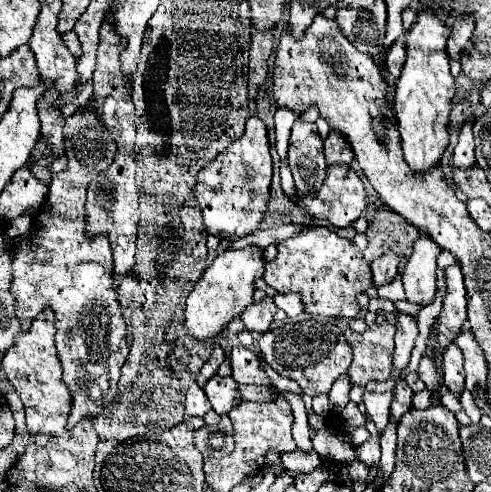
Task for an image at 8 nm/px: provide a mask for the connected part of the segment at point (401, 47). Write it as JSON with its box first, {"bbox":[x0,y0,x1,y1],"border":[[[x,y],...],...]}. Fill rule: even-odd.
{"bbox":[383,37,405,79],"border":[[[405,37],[397,39],[397,43],[393,43],[393,47],[389,47],[389,55],[385,57],[383,67],[389,71],[391,77],[397,79],[401,75],[403,63],[405,63]]]}

